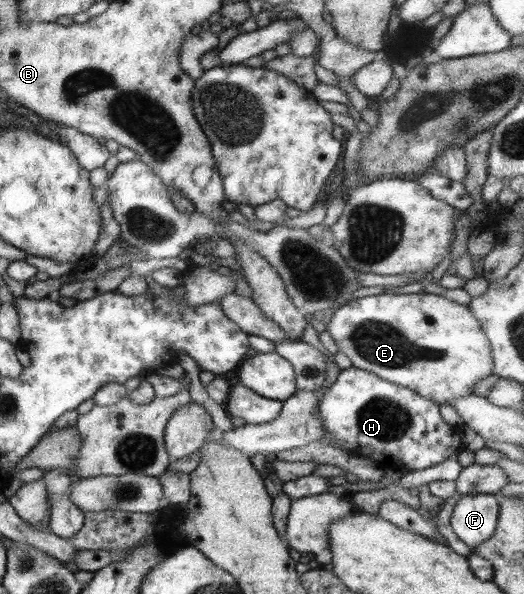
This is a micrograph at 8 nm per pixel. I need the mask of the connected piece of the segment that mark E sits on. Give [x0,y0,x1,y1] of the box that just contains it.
[326,293,493,404]

